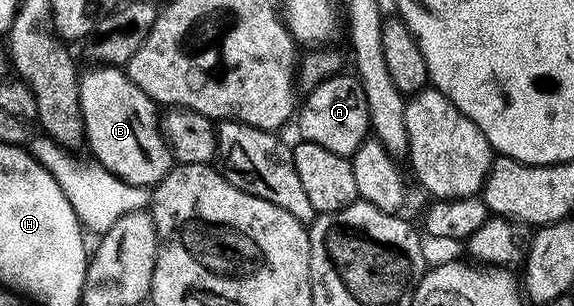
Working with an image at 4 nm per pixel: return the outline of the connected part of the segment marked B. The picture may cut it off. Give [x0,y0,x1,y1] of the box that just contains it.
[80,65,174,187]

